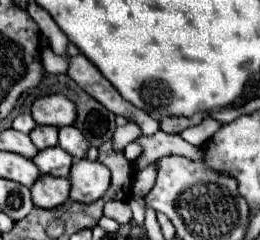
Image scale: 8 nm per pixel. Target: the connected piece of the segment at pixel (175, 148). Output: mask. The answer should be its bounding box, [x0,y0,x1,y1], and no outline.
[136,132,204,170]

